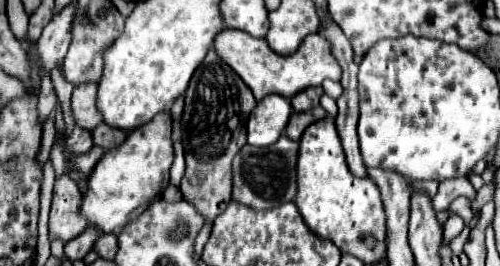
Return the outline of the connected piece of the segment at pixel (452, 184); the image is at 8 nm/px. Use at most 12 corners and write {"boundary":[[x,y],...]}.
{"boundary":[[448,178],[440,182],[434,196],[434,210],[442,212],[448,204],[466,196],[476,198],[468,178]]}

